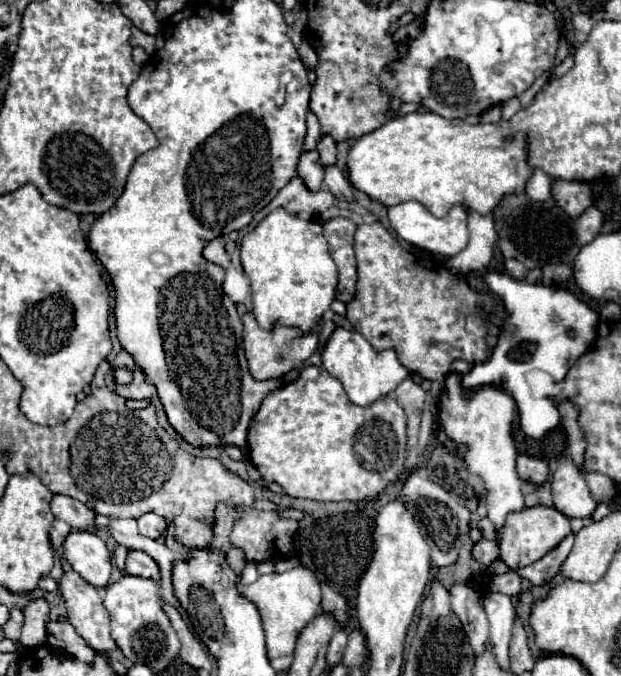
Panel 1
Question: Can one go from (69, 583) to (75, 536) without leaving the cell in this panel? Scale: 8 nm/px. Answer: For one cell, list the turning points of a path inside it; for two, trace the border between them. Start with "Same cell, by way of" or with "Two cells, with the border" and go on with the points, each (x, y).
Two cells, with the border (62, 548), (65, 558), (72, 566), (72, 569), (86, 583), (102, 591)

